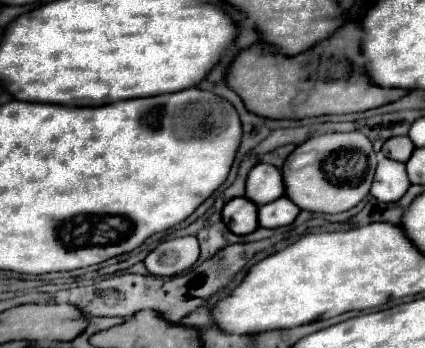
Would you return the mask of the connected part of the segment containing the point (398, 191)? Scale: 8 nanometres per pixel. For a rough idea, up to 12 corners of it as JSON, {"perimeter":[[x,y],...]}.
{"perimeter":[[379,156],[371,194],[395,202],[407,192],[405,164]]}

